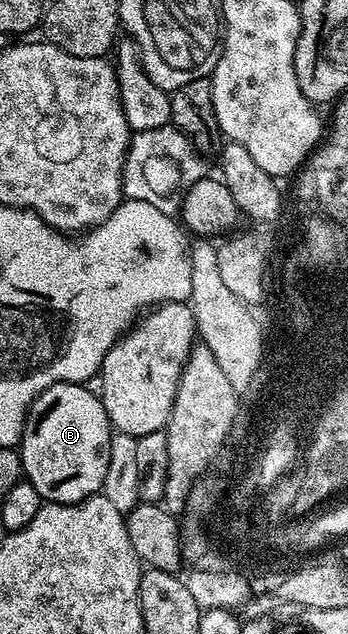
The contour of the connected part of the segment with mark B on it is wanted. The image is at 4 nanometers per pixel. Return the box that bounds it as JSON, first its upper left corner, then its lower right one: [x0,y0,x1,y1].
[19,381,114,505]

